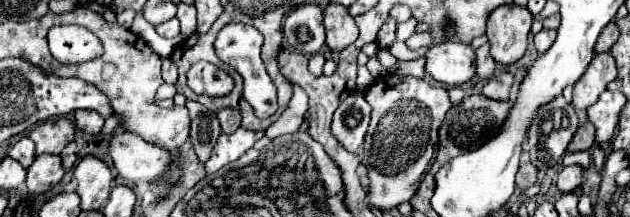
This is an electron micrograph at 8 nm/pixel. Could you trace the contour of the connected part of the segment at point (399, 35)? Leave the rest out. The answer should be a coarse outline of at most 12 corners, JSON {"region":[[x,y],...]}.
{"region":[[416,18],[398,24],[396,42],[406,42],[416,32]]}

